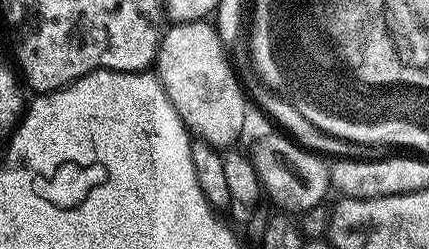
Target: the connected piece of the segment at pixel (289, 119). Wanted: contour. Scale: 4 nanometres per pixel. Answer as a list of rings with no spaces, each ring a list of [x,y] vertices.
[[[240,45],[231,51],[231,62],[233,69],[237,73],[237,78],[241,80],[242,87],[245,88],[245,94],[257,107],[262,107],[275,122],[278,123],[280,130],[284,132],[288,138],[292,139],[293,142],[298,143],[300,147],[304,147],[307,151],[312,151],[322,157],[336,157],[340,159],[379,159],[383,155],[383,147],[379,144],[365,144],[359,141],[347,140],[343,137],[329,135],[324,132],[323,129],[319,129],[318,125],[312,124],[295,107],[295,105],[289,99],[283,98],[278,95],[276,91],[267,87],[260,79],[259,73],[253,67],[252,57],[248,46]]]

